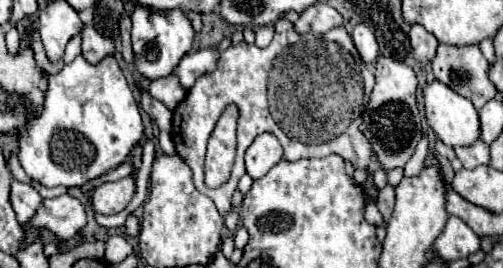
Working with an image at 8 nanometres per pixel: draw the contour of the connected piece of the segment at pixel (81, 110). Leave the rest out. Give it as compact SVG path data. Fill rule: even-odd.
M81 55L65 65L57 75L49 77L49 91L45 97L43 115L33 119L29 129L21 133L19 139L19 163L25 173L45 187L81 187L83 183L105 175L107 171L121 165L131 149L145 139L143 121L137 101L127 85L127 79L115 61L115 57L105 57L99 65L89 65Z

